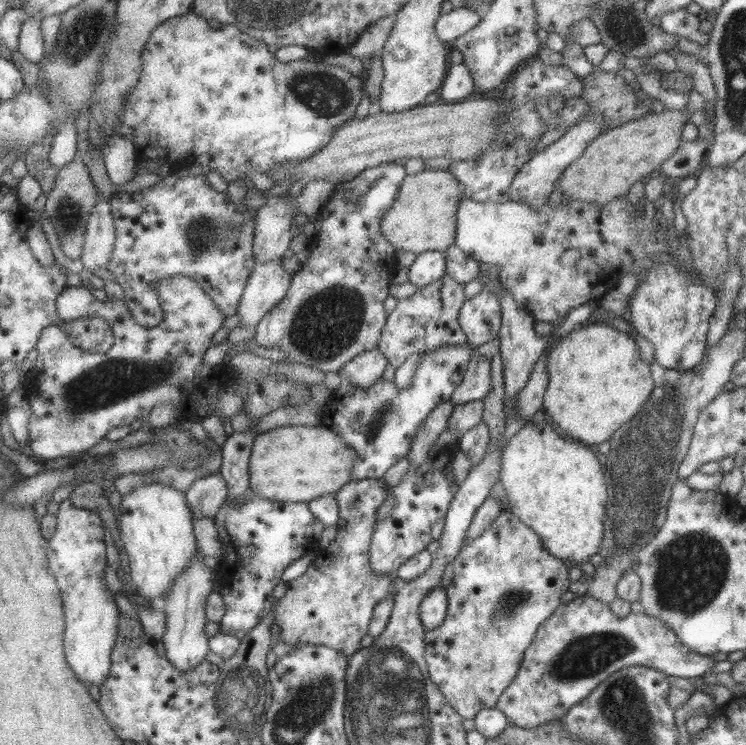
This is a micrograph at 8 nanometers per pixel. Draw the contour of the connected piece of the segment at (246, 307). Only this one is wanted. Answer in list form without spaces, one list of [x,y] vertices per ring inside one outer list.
[[[279,257],[254,264],[235,308],[241,322],[239,328],[256,326],[261,317],[285,296],[292,274],[285,271],[281,260]]]

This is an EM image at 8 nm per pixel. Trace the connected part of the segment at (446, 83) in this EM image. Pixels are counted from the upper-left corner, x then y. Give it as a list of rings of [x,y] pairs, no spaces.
[[[460,63],[449,67],[437,94],[440,102],[458,103],[473,92],[473,89],[473,79],[469,69]]]

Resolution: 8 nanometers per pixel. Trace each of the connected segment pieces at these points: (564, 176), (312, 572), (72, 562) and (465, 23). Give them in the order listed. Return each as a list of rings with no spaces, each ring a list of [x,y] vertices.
[[[663,109],[659,113],[645,113],[643,116],[628,120],[614,128],[602,132],[586,145],[579,158],[575,158],[569,166],[559,174],[553,190],[560,190],[565,198],[587,201],[598,205],[604,205],[609,201],[623,197],[632,184],[647,179],[655,174],[660,164],[667,160],[681,144],[682,127],[689,123],[689,115],[683,109]]]
[[[369,478],[350,480],[334,492],[339,511],[334,540],[326,548],[319,549],[303,574],[287,582],[285,593],[271,608],[275,612],[273,622],[279,627],[277,634],[279,641],[287,642],[293,647],[303,644],[323,645],[350,656],[361,648],[359,640],[368,632],[371,613],[377,602],[395,594],[398,585],[401,585],[399,579],[394,580],[387,573],[373,573],[369,566],[368,548],[371,542],[371,532],[376,523],[375,512],[383,504],[388,493],[389,486],[383,479]]]
[[[68,498],[58,503],[56,527],[49,541],[45,541],[47,568],[55,578],[60,590],[64,614],[63,655],[75,677],[83,685],[99,685],[105,681],[110,671],[110,654],[115,638],[117,638],[117,622],[119,610],[115,605],[112,593],[105,589],[105,542],[103,541],[103,525],[99,515],[82,508],[75,508]]]
[[[466,6],[452,8],[446,14],[437,17],[434,26],[435,34],[441,42],[455,40],[479,23],[479,19],[479,15],[471,12]]]

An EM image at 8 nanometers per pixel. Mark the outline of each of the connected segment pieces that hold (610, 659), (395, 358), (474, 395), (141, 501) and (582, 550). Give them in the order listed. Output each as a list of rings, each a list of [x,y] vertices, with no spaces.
[[[587,593],[574,596],[570,602],[560,606],[539,625],[537,632],[527,645],[513,680],[501,692],[494,707],[503,712],[513,725],[533,729],[555,719],[561,719],[570,706],[581,702],[602,680],[620,668],[641,665],[663,672],[667,677],[693,678],[702,676],[713,668],[712,656],[700,655],[685,648],[675,633],[659,619],[645,613],[627,613],[618,617],[610,612],[610,606],[595,600]]]
[[[445,274],[430,286],[415,290],[415,294],[397,300],[395,308],[387,314],[377,350],[386,357],[387,363],[397,369],[411,354],[422,357],[441,346],[468,346],[466,334],[458,324],[458,312],[465,300],[465,283],[455,282]]]
[[[472,356],[449,402],[455,406],[487,396],[491,389],[490,367],[486,356]]]
[[[143,483],[121,496],[119,520],[134,592],[149,602],[155,597],[164,598],[171,581],[189,565],[196,549],[191,511],[185,503],[185,495],[167,484]]]
[[[531,419],[525,421],[507,440],[501,452],[500,480],[509,502],[509,510],[539,536],[551,556],[568,558],[574,563],[587,561],[590,556],[597,554],[603,540],[603,504],[609,492],[609,486],[605,486],[603,470],[595,454],[587,448],[580,442],[563,440],[545,421],[535,422]]]

